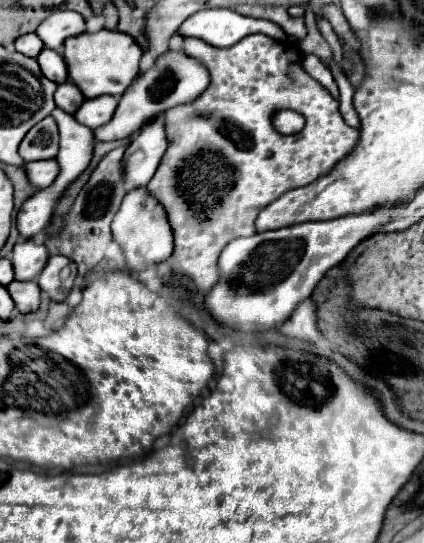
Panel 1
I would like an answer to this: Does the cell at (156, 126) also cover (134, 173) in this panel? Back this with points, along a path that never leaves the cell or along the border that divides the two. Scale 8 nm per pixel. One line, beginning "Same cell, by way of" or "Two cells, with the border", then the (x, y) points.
Same cell, by way of (145, 165)

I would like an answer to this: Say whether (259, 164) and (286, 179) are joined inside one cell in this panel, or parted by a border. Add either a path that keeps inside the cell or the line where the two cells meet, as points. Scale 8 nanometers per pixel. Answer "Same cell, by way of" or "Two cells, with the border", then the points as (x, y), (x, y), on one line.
Same cell, by way of (272, 176)

